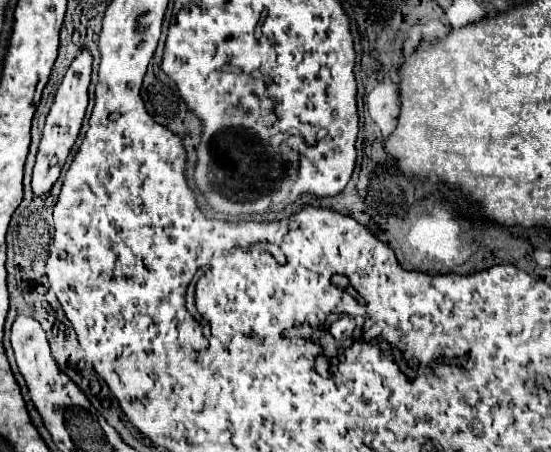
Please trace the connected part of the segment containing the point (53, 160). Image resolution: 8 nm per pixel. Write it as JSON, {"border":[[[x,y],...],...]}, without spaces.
{"border":[[[81,49],[75,57],[75,61],[69,65],[57,93],[55,93],[55,101],[51,105],[51,111],[47,115],[45,121],[45,129],[43,129],[43,137],[39,143],[39,151],[37,151],[37,163],[33,167],[33,193],[35,195],[45,195],[51,185],[59,179],[61,167],[79,135],[83,117],[85,117],[85,109],[87,109],[87,87],[89,87],[89,79],[91,79],[91,63],[93,57],[89,53],[89,49]]]}

